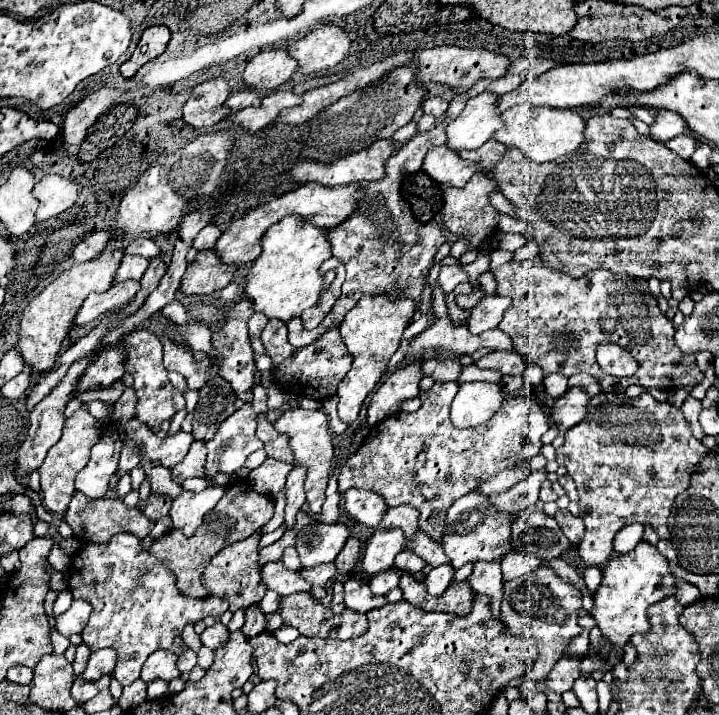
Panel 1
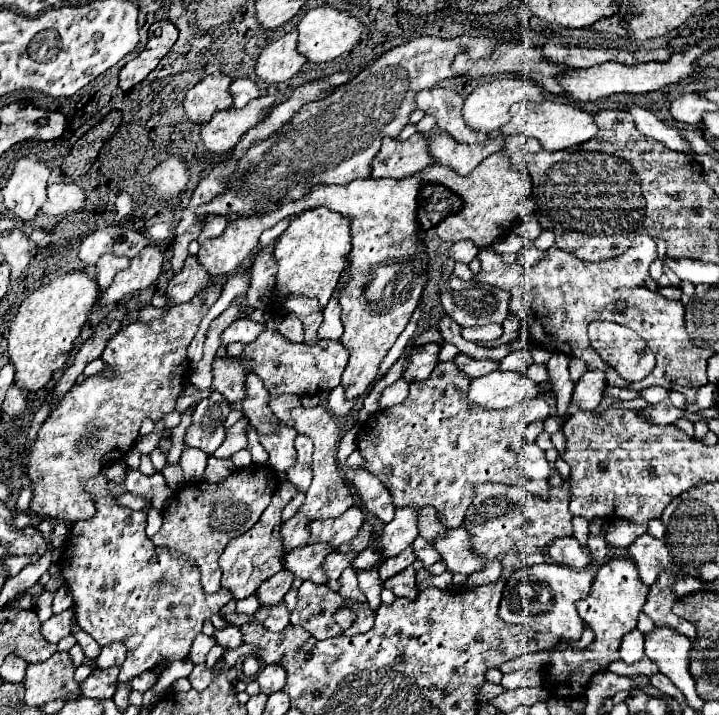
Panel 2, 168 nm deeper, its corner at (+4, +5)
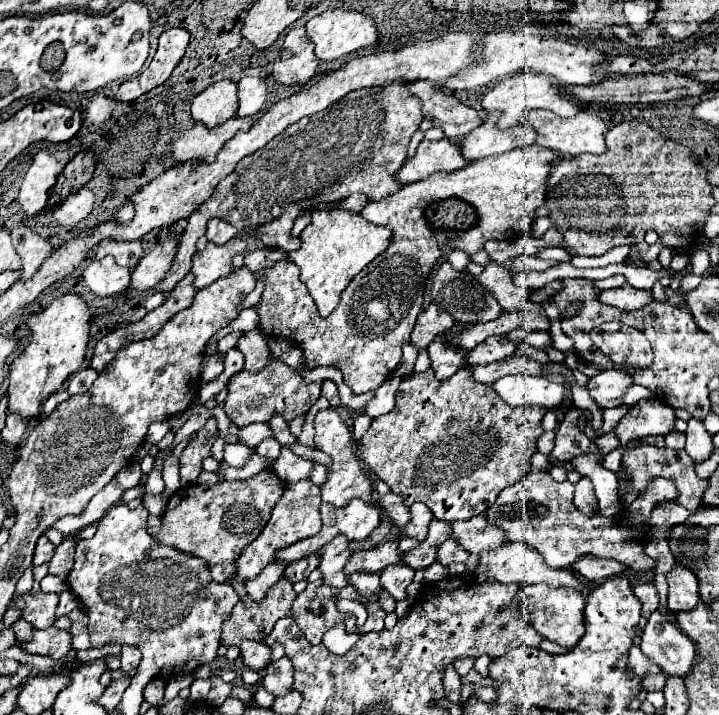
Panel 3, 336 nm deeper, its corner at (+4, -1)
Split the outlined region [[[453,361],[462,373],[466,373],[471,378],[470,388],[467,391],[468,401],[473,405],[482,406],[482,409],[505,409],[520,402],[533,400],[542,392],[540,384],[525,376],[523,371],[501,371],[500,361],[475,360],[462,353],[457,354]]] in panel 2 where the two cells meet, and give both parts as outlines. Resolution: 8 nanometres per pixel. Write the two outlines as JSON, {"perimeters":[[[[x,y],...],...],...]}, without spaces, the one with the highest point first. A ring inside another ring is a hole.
{"perimeters":[[[[462,353],[457,354],[453,361],[454,365],[458,366],[458,369],[460,369],[462,373],[466,373],[471,379],[486,376],[486,374],[500,370],[500,361],[489,359],[475,360]]],[[[499,370],[471,379],[467,399],[482,409],[505,409],[538,397],[540,387],[523,371]]]]}

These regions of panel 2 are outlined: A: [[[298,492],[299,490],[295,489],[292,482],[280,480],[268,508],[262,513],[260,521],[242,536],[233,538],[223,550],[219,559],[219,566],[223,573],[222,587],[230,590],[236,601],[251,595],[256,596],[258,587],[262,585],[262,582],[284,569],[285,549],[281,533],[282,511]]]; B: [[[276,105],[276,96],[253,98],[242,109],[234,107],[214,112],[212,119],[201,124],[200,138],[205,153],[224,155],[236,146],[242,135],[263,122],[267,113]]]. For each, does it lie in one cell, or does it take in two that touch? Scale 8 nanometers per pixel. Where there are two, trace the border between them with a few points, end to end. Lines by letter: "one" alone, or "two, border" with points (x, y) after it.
A: one
B: one

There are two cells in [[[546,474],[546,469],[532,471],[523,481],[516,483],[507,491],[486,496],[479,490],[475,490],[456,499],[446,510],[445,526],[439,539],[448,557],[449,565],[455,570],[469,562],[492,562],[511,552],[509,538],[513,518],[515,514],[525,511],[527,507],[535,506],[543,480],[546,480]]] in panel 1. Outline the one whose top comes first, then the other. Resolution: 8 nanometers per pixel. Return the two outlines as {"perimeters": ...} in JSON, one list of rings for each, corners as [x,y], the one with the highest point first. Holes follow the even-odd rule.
{"perimeters":[[[[546,469],[532,471],[511,489],[489,494],[487,496],[489,507],[493,507],[496,512],[513,515],[525,511],[527,507],[535,506],[546,474]]],[[[479,490],[470,491],[456,499],[446,510],[445,526],[442,537],[439,539],[448,557],[449,565],[455,570],[469,562],[492,562],[506,556],[508,552],[511,552],[509,538],[514,516],[515,514],[506,515],[496,512],[493,507],[489,507],[486,494],[482,494]]]]}

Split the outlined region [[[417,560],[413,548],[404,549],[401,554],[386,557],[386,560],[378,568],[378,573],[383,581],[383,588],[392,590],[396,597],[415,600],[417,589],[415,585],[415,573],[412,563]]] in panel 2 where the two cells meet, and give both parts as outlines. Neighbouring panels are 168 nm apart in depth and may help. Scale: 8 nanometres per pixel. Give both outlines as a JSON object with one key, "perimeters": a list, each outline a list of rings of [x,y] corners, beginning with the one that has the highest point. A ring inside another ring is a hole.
{"perimeters":[[[[413,548],[404,549],[401,554],[393,557],[386,557],[386,560],[378,568],[378,573],[382,581],[390,578],[401,572],[402,570],[412,566],[412,563],[417,560]]],[[[412,566],[398,572],[398,574],[391,576],[383,581],[383,588],[392,590],[396,597],[409,598],[409,600],[415,600],[417,595],[417,589],[415,585],[415,573]]]]}

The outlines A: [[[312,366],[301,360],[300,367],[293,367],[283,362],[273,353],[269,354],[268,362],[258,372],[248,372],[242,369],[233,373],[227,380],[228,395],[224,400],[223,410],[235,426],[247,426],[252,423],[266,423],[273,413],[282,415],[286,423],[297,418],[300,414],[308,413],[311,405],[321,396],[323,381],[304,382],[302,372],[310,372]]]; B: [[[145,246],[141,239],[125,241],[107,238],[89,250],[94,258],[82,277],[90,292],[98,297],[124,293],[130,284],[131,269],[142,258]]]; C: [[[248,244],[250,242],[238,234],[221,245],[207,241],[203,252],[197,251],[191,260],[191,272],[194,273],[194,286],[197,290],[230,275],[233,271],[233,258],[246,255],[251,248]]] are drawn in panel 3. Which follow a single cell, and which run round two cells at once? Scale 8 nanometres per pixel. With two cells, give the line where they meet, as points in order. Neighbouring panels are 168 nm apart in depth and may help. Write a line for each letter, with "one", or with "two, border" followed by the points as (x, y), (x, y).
A: one
B: two, border (94, 260), (109, 254), (118, 264), (127, 266), (130, 269)
C: one

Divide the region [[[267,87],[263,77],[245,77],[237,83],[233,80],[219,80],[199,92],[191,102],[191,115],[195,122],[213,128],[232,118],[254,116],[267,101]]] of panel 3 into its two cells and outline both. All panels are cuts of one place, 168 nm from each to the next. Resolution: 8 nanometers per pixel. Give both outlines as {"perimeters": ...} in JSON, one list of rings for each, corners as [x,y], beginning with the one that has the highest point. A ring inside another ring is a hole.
{"perimeters":[[[[263,77],[242,78],[237,82],[237,116],[254,116],[264,106],[268,93]]],[[[219,80],[199,92],[191,102],[191,115],[195,122],[213,128],[237,116],[239,106],[237,83]]]]}

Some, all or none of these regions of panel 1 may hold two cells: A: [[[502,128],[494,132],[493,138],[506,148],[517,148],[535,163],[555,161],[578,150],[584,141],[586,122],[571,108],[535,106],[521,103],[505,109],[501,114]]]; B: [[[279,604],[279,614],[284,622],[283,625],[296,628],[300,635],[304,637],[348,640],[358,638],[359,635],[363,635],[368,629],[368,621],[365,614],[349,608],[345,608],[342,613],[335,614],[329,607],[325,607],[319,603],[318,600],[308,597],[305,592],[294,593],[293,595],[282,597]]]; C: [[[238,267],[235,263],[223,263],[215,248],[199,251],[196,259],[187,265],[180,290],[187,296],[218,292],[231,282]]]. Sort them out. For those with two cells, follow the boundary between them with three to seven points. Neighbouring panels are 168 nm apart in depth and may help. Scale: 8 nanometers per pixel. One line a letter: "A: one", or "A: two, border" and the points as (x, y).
A: one
B: one
C: one

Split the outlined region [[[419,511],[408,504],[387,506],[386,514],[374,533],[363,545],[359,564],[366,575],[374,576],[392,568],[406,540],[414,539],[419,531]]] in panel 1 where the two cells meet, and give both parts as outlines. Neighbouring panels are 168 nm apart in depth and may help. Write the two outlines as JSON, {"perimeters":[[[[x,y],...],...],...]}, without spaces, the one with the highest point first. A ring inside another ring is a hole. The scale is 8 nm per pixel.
{"perimeters":[[[[408,504],[398,506],[387,506],[386,514],[382,521],[373,531],[401,530],[407,540],[414,539],[419,531],[418,527],[419,511]]],[[[386,530],[386,531],[376,531],[372,534],[369,540],[363,545],[361,558],[359,564],[362,571],[366,575],[374,576],[378,573],[387,571],[387,569],[392,568],[394,559],[398,553],[401,553],[403,547],[406,543],[406,537],[402,534],[401,530]]]]}

